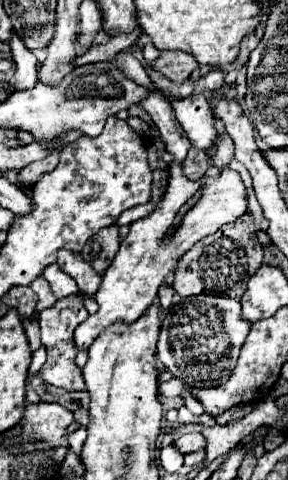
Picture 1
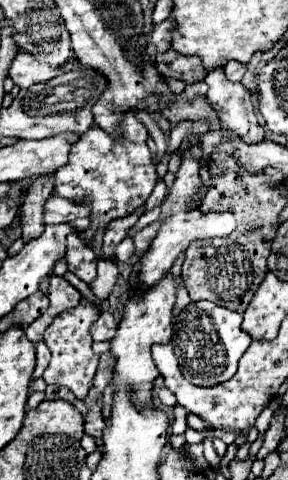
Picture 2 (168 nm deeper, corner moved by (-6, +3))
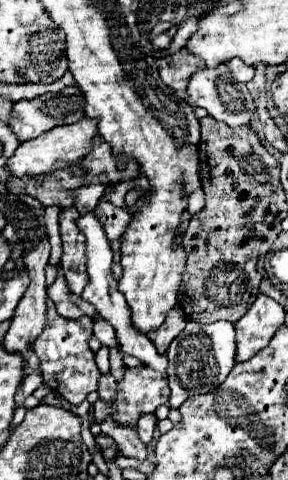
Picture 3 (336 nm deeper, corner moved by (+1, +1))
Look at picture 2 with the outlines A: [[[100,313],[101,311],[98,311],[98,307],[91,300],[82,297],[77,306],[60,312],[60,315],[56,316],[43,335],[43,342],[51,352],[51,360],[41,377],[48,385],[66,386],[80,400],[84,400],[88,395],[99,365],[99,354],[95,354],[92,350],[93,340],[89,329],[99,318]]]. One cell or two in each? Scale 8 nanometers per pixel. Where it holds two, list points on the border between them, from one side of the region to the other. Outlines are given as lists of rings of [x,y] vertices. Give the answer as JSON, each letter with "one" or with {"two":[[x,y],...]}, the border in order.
{"A":"one"}

